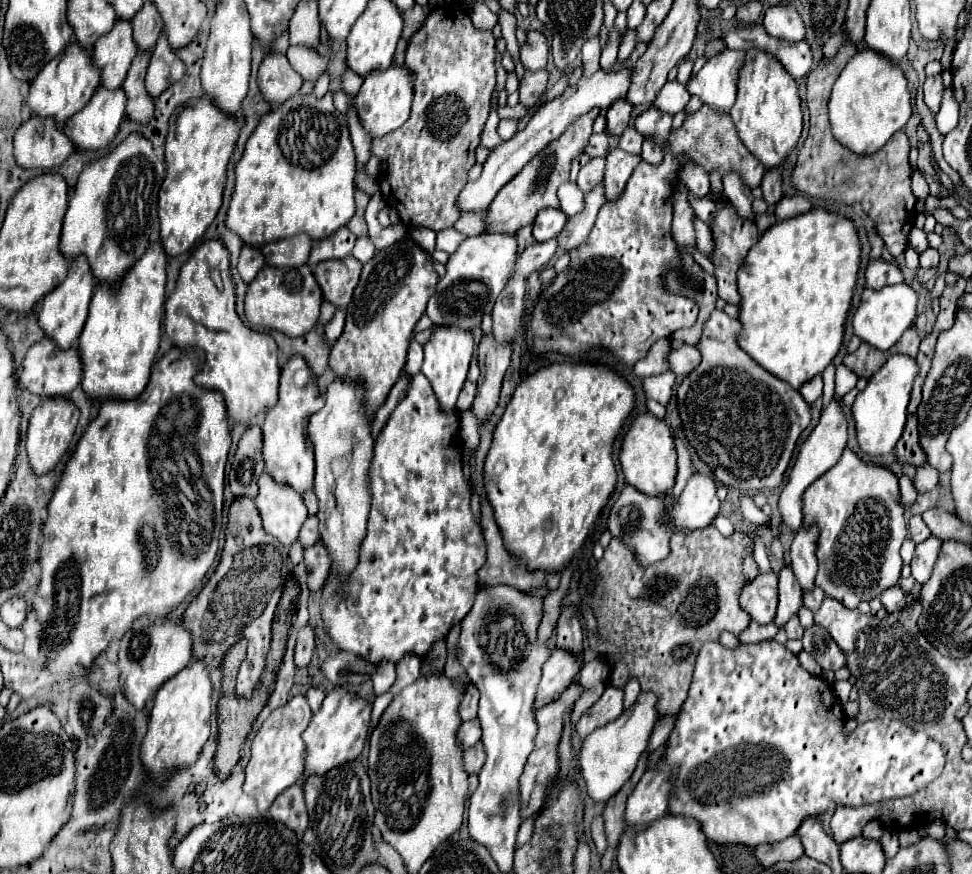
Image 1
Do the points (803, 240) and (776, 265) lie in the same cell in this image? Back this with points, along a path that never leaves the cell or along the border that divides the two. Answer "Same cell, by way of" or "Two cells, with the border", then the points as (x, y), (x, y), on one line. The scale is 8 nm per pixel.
Same cell, by way of (799, 264)

